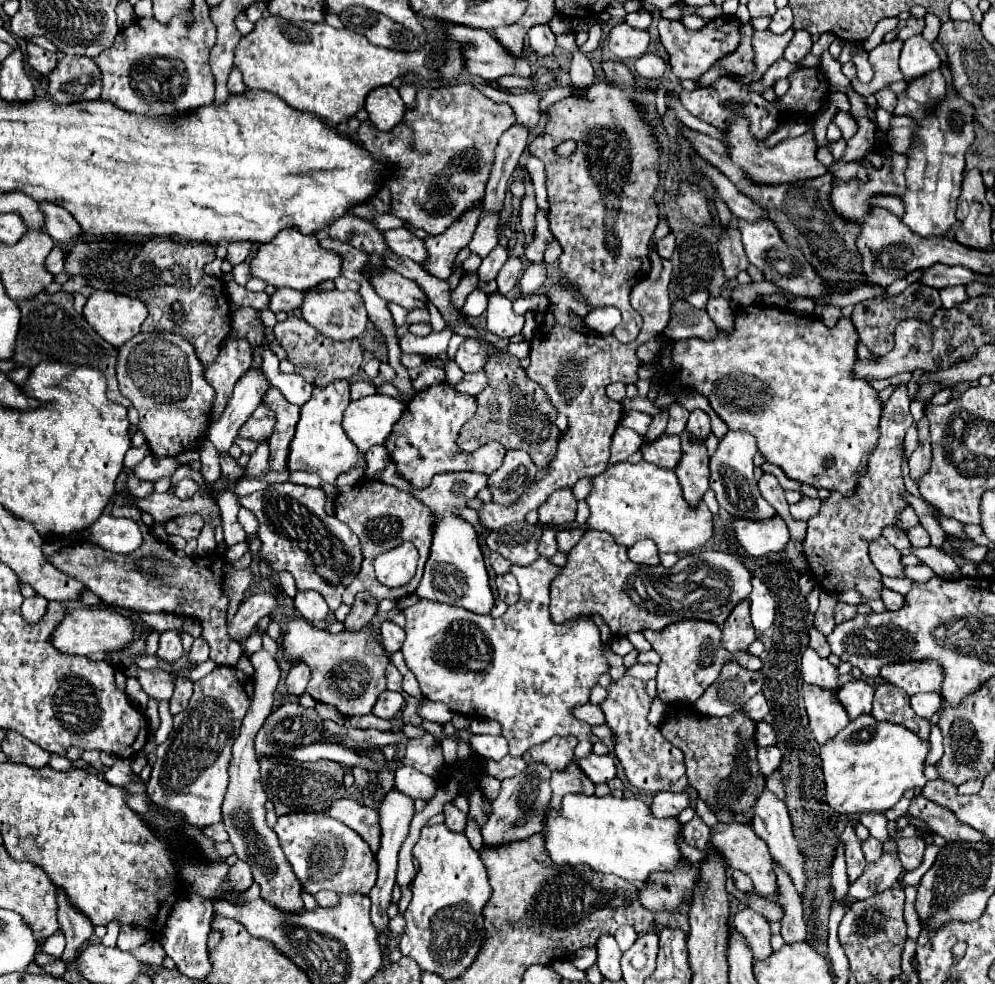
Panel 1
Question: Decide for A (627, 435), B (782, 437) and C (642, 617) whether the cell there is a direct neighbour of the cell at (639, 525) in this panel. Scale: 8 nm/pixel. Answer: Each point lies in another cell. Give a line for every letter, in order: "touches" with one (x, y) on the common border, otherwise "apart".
A: touches (618, 462)
B: apart
C: touches (610, 535)

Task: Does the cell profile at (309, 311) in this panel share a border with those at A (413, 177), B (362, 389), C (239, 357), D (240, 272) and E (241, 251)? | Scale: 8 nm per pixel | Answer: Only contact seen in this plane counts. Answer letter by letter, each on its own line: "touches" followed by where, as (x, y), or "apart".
A: apart
B: apart
C: apart
D: apart
E: apart

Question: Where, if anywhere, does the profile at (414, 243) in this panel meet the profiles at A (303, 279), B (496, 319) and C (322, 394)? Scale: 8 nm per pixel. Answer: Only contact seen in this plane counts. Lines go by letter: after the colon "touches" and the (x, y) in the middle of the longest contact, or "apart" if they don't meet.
A: apart
B: apart
C: apart

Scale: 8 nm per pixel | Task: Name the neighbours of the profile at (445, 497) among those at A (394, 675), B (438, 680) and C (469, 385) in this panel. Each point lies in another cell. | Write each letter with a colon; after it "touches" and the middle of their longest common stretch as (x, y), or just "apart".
A: apart
B: touches (455, 605)
C: apart

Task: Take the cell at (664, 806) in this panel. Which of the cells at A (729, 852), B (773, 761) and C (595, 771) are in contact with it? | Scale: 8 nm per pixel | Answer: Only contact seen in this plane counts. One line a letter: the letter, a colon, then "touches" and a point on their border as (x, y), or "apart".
A: apart
B: apart
C: apart

